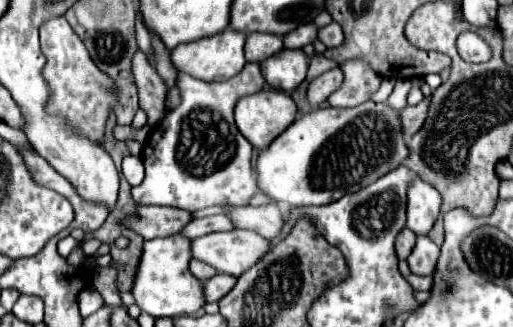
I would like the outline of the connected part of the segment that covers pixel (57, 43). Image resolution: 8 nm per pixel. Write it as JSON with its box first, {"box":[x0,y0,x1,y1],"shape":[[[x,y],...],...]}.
{"box":[40,16,116,144],"shape":[[[54,16],[46,20],[40,26],[40,44],[42,52],[46,56],[46,66],[44,66],[44,78],[50,84],[52,96],[50,96],[50,106],[48,110],[52,114],[64,114],[70,124],[74,124],[84,136],[100,144],[104,136],[104,124],[108,118],[110,108],[116,102],[116,92],[114,92],[114,80],[110,80],[104,72],[96,68],[96,64],[90,60],[88,50],[84,48],[82,40],[76,36],[76,32],[70,28],[64,16]]]}

